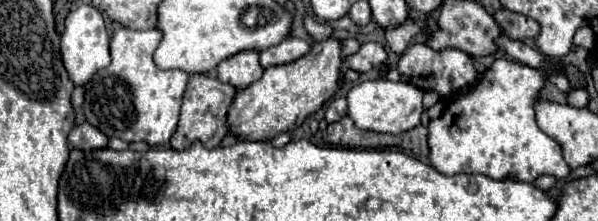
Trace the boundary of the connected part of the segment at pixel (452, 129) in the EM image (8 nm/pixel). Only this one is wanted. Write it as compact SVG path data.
M496 60L492 68L484 74L480 84L476 84L470 92L460 94L438 120L432 120L428 126L428 144L430 144L430 164L446 176L454 176L460 172L468 174L484 174L492 180L516 180L516 182L534 182L542 174L550 174L556 178L566 178L570 168L566 166L560 146L548 138L534 120L534 102L538 98L538 90L544 84L542 70L534 70L516 62Z

